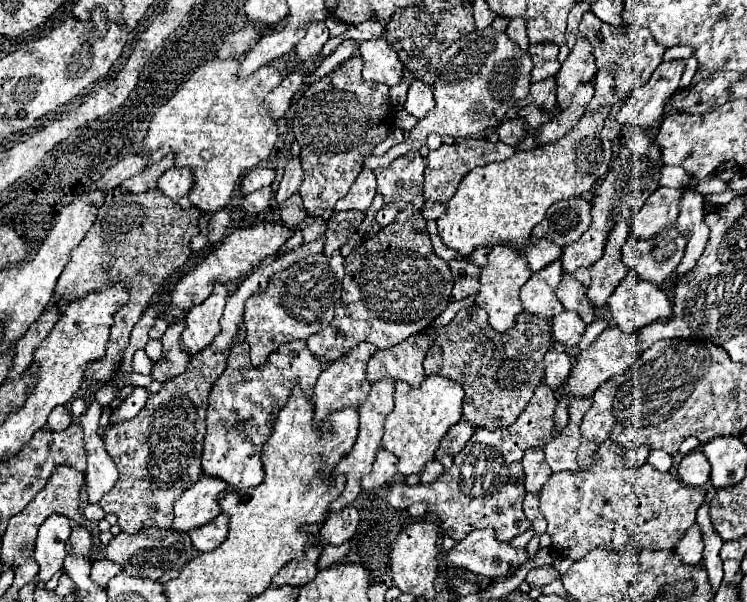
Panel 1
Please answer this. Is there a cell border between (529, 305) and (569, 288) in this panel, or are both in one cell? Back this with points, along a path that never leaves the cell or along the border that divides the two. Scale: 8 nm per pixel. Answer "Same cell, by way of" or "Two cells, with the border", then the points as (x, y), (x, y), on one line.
Two cells, with the border (565, 271), (562, 278), (562, 282), (560, 282), (560, 285), (556, 290), (556, 296), (558, 297), (558, 300), (562, 302), (565, 309)

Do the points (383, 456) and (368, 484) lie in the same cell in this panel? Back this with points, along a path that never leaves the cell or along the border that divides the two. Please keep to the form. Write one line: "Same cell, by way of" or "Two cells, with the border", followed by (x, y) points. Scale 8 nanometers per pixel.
Same cell, by way of (380, 471)

